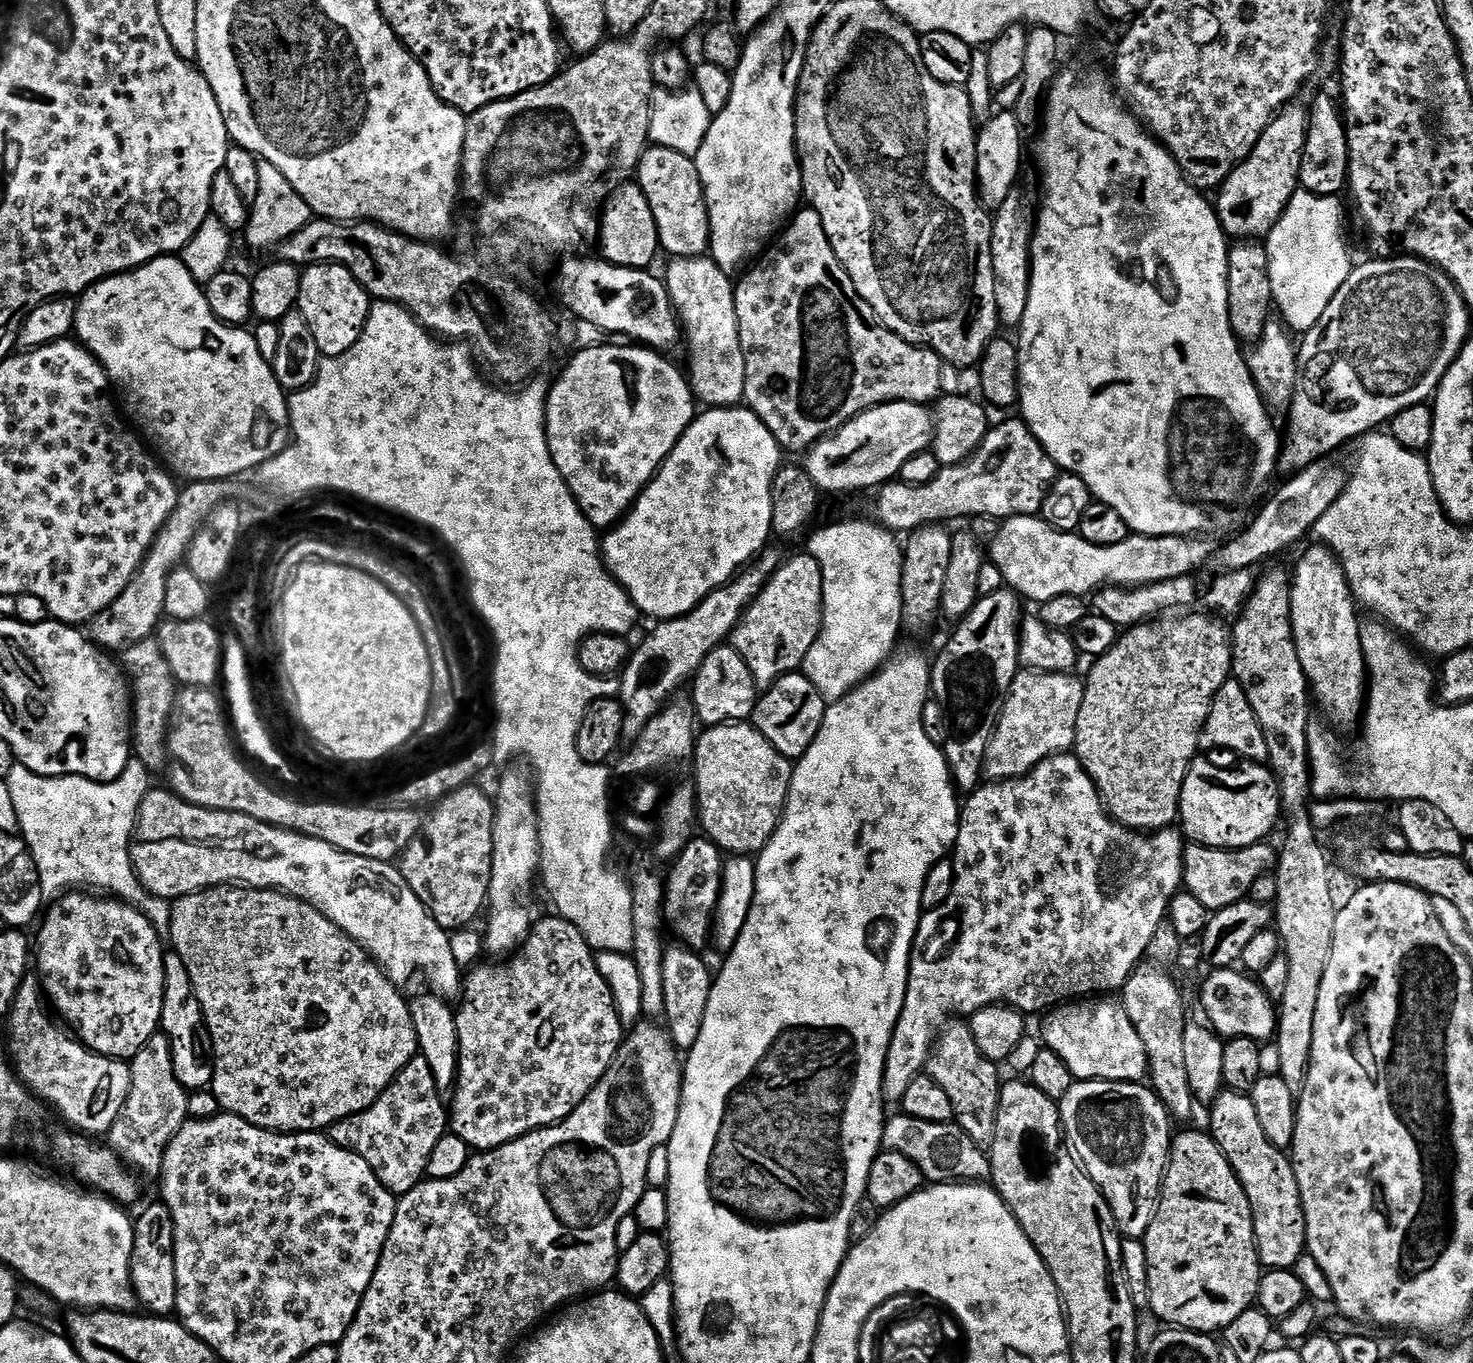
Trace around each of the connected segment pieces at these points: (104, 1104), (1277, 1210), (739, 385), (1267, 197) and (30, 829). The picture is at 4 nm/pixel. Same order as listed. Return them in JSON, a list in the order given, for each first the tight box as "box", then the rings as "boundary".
[{"box":[6,974,132,1134],"boundary":[[[32,974],[25,976],[12,1003],[12,1011],[6,1017],[10,1063],[29,1093],[39,1097],[49,1109],[57,1108],[68,1123],[65,1125],[81,1134],[107,1133],[130,1094],[132,1079],[128,1064],[110,1056],[99,1056],[80,1043],[75,1035],[67,1036],[44,1013],[44,1004],[46,1008],[39,979]]]},{"box":[1210,1091,1308,1270],"boundary":[[[1221,1091],[1210,1111],[1210,1135],[1216,1139],[1222,1154],[1226,1154],[1234,1174],[1240,1179],[1249,1196],[1261,1265],[1268,1270],[1295,1269],[1300,1257],[1305,1255],[1308,1239],[1298,1178],[1292,1169],[1289,1153],[1274,1146],[1274,1142],[1266,1138],[1262,1126],[1258,1123],[1258,1114],[1254,1114],[1251,1095]]]},{"box":[666,255,746,408],"boundary":[[[707,255],[685,256],[673,259],[671,263],[666,275],[666,287],[686,340],[688,336],[693,397],[708,408],[739,405],[744,399],[746,362],[738,334],[733,277],[723,272]]]},{"box":[1214,106,1308,242],"boundary":[[[1288,106],[1277,112],[1275,118],[1266,126],[1266,130],[1258,138],[1258,142],[1252,147],[1247,158],[1224,179],[1215,193],[1214,207],[1216,217],[1220,219],[1220,229],[1225,237],[1240,242],[1240,234],[1234,234],[1234,220],[1238,210],[1244,208],[1244,242],[1256,242],[1270,235],[1272,228],[1280,220],[1280,216],[1287,210],[1287,204],[1291,201],[1297,189],[1300,188],[1300,163],[1302,162],[1302,150],[1306,142],[1306,130],[1308,129],[1308,108],[1296,108]]]},{"box":[6,758,172,933],"boundary":[[[135,758],[128,761],[126,770],[117,780],[107,782],[88,780],[84,776],[39,776],[19,762],[14,764],[6,779],[8,800],[16,811],[17,822],[20,823],[19,835],[40,876],[41,894],[45,901],[55,901],[69,890],[99,890],[109,897],[123,900],[125,904],[138,906],[157,932],[167,933],[172,921],[169,901],[149,894],[132,868],[132,833],[136,831],[136,816],[140,813],[140,803],[150,791],[148,776],[149,768]]]}]

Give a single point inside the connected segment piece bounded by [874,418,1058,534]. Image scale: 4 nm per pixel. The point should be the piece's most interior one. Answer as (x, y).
(1010, 473)

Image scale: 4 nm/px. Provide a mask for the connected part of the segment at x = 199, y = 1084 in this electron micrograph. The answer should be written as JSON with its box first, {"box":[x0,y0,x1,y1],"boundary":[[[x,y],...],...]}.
{"box":[160,951,212,1090],"boundary":[[[174,951],[164,954],[164,1001],[160,1015],[160,1028],[170,1042],[170,1050],[174,1058],[174,1074],[178,1082],[189,1090],[204,1090],[212,1082],[212,1057],[208,1027],[204,1025],[202,1006],[194,994],[194,986],[190,982],[190,974],[182,962],[182,958]]]}

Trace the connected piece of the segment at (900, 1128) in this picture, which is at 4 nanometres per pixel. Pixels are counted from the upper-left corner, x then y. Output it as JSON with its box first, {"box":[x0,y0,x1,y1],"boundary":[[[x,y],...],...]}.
{"box":[884,1115,992,1182],"boundary":[[[889,1115],[884,1122],[885,1149],[902,1154],[918,1166],[932,1182],[984,1182],[991,1177],[992,1161],[985,1149],[979,1148],[955,1122],[922,1122],[913,1116]]]}

